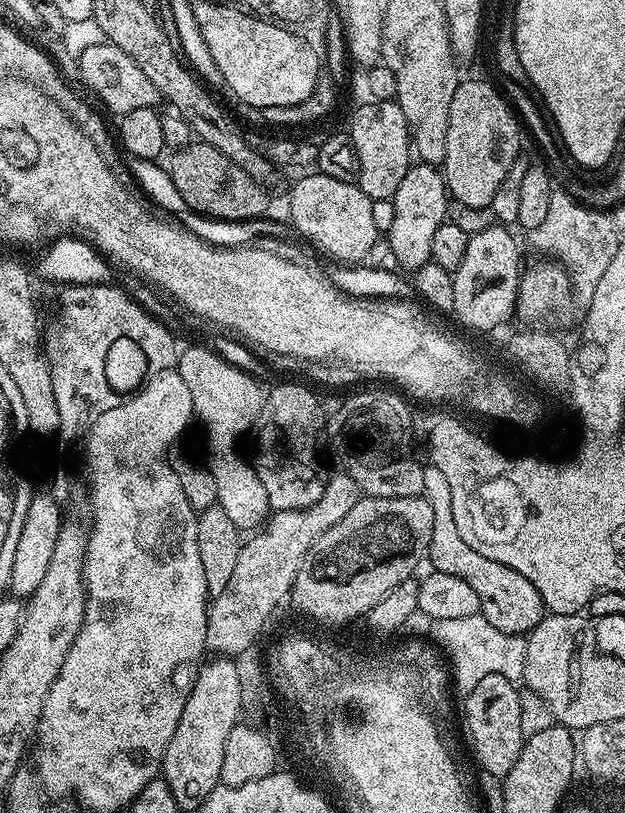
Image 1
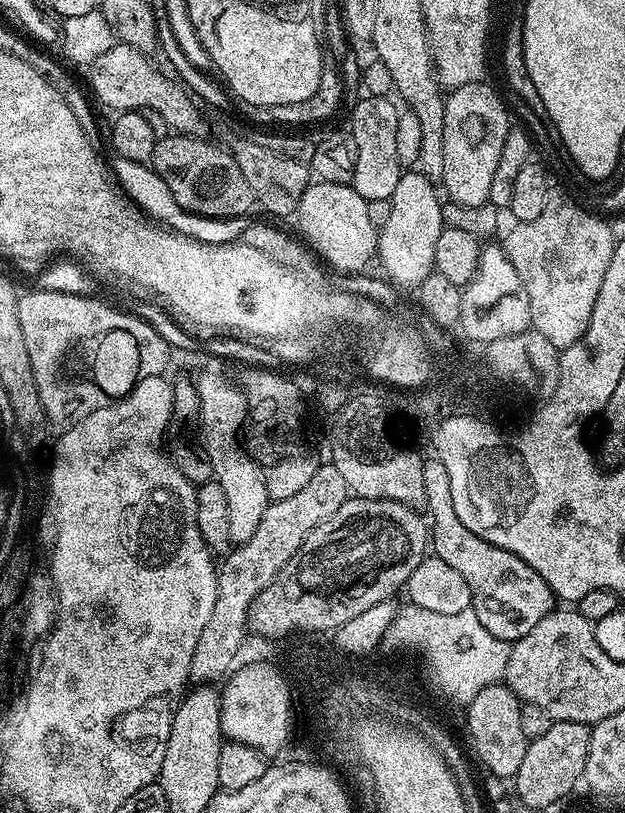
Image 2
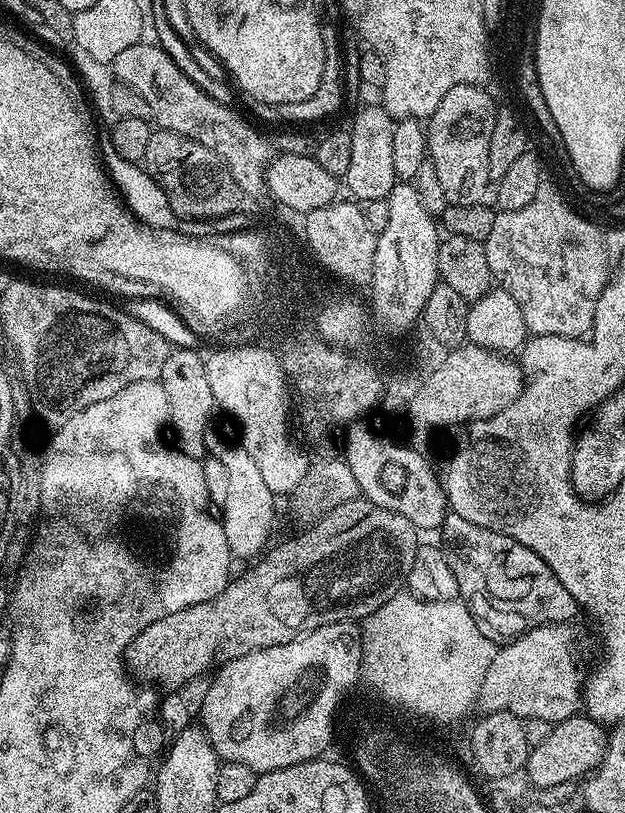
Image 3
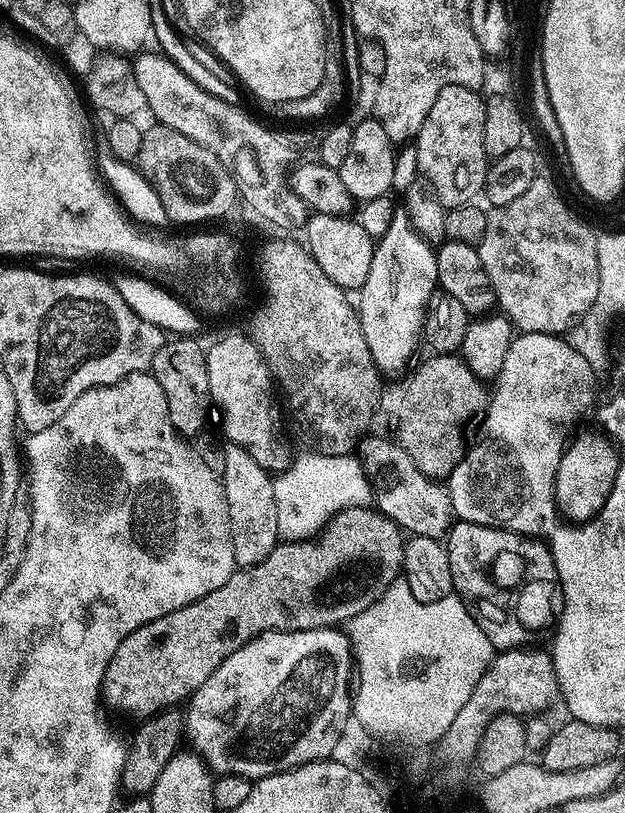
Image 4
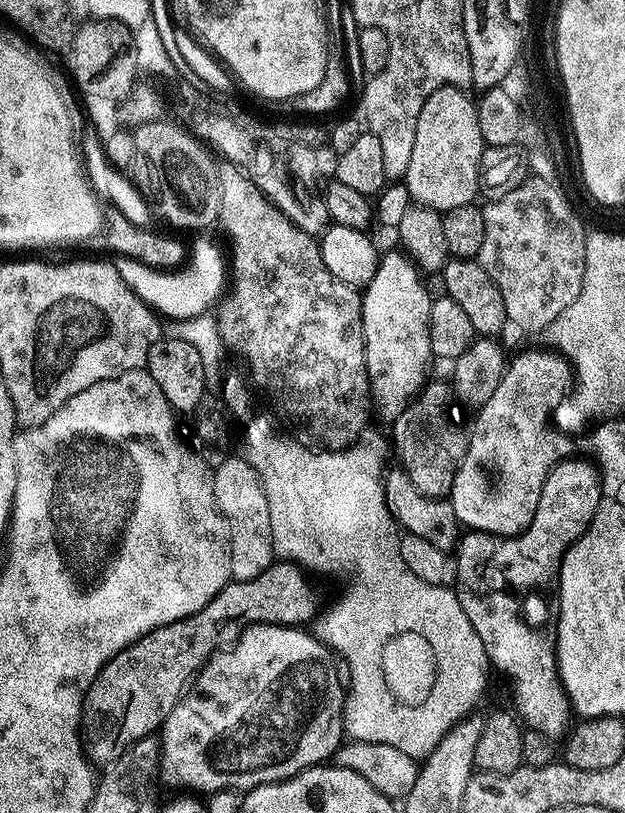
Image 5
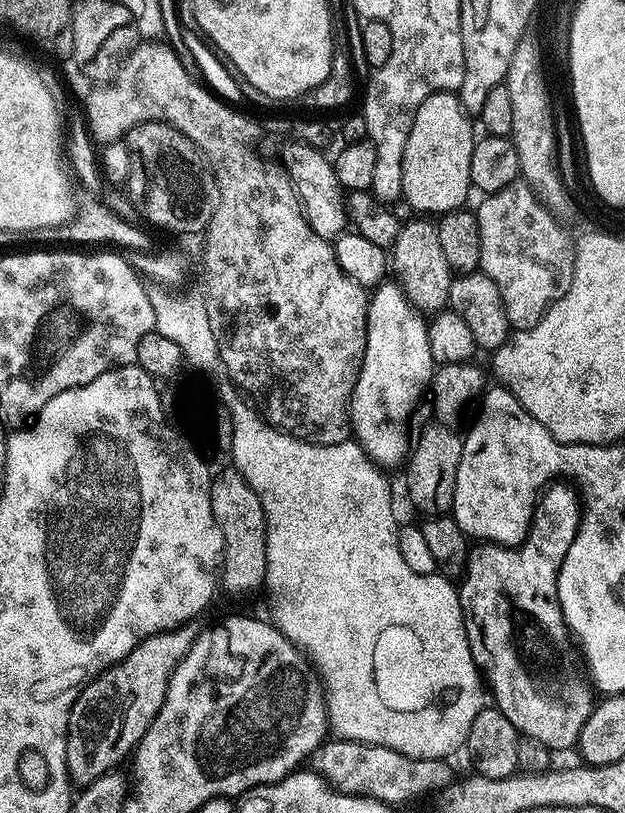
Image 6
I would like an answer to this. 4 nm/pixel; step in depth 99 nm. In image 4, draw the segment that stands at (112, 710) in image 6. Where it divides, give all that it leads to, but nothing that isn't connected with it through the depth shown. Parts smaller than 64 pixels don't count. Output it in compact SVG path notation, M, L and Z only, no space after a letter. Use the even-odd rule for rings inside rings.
M365 506L342 510L328 523L328 527L320 533L315 542L277 543L276 548L270 550L270 554L264 561L252 567L241 567L233 572L226 583L218 586L218 590L210 590L210 594L206 594L206 598L198 598L198 602L194 602L190 606L182 606L162 618L154 618L154 622L144 624L126 637L118 646L118 650L114 650L114 658L110 658L110 662L106 666L106 674L100 684L100 694L103 703L105 705L108 703L116 712L129 712L132 716L149 718L165 709L175 709L180 704L178 703L179 700L181 702L187 701L192 693L198 690L198 686L202 686L202 682L206 682L206 678L210 678L210 674L214 674L214 670L218 670L218 666L222 666L222 662L226 657L234 654L234 650L238 650L246 642L250 642L263 632L305 632L315 628L334 628L347 625L348 621L354 619L358 614L362 614L362 610L369 608L390 587L393 580L397 579L398 573L404 567L405 539L405 533L393 520L388 516L383 516L375 507Z

